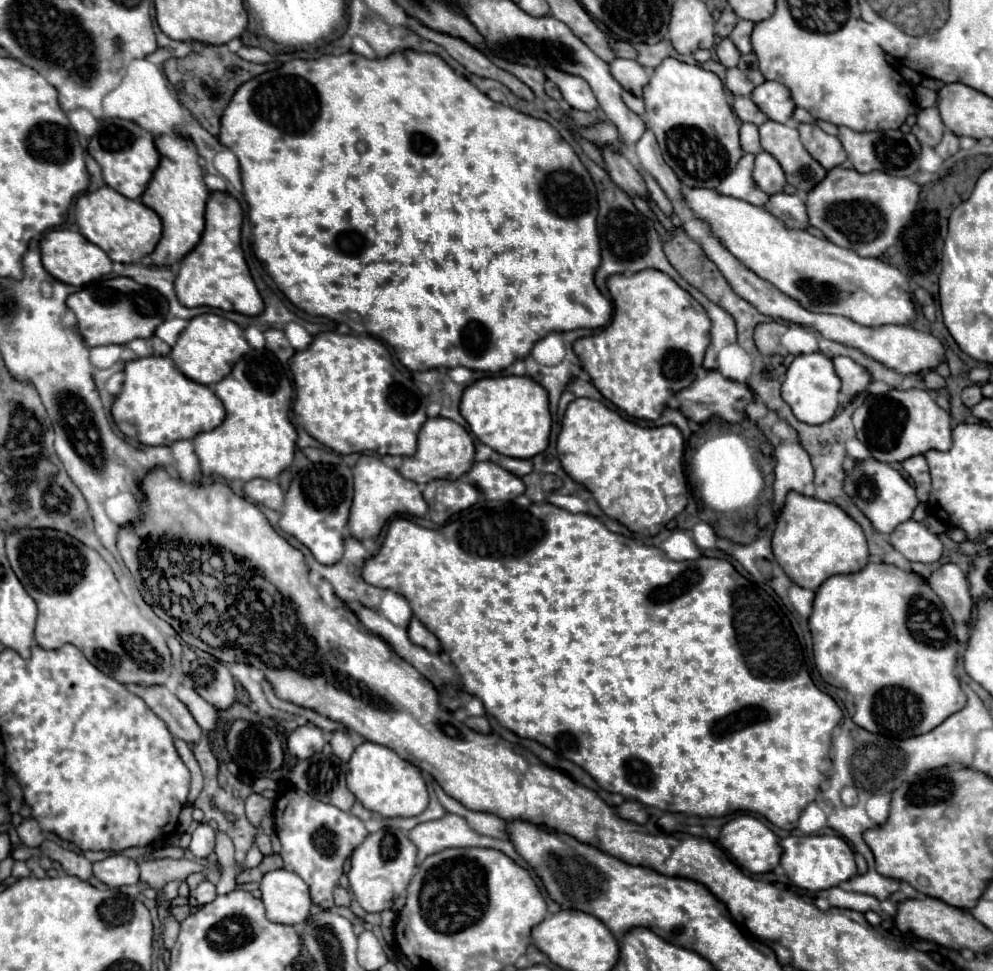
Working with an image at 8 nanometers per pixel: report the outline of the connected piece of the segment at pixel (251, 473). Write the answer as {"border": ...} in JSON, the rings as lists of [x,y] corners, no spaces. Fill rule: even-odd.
{"border":[[[252,350],[214,386],[214,392],[226,408],[226,418],[218,428],[202,432],[192,440],[202,474],[218,474],[226,480],[242,482],[250,478],[278,478],[292,464],[296,446],[296,430],[288,420],[292,384],[280,362],[268,350]]]}

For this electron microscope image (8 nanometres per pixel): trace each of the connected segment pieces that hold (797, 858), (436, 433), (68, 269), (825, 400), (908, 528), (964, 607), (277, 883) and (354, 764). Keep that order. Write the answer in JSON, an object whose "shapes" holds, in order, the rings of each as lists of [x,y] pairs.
{"shapes":[[[[788,836],[780,842],[782,858],[780,864],[786,876],[804,890],[820,892],[828,890],[830,886],[838,886],[844,880],[850,880],[856,874],[854,852],[840,836]]],[[[438,416],[438,418],[430,418],[424,422],[424,426],[418,434],[416,454],[402,458],[402,466],[398,468],[398,472],[416,484],[426,484],[434,478],[456,480],[470,470],[472,462],[474,462],[474,442],[472,442],[470,434],[460,424]]],[[[50,230],[44,234],[42,242],[40,242],[40,252],[42,252],[42,264],[44,268],[60,282],[64,284],[72,284],[72,286],[84,286],[92,280],[98,280],[106,274],[112,272],[112,260],[108,258],[108,254],[98,248],[96,244],[88,242],[82,234],[72,232],[72,230]]],[[[822,352],[796,356],[782,380],[782,398],[790,404],[794,416],[806,424],[828,422],[838,410],[838,392],[840,392],[840,382],[838,376],[834,374],[832,360]]],[[[916,520],[902,522],[892,534],[890,544],[900,550],[910,562],[936,562],[942,556],[942,542],[928,530],[926,524]]],[[[942,564],[928,578],[930,588],[942,598],[946,610],[956,622],[968,622],[972,614],[972,596],[968,592],[968,580],[958,564]]],[[[284,868],[266,872],[260,882],[266,916],[272,922],[302,924],[310,916],[310,894],[306,882]]],[[[362,742],[354,750],[348,766],[348,788],[356,796],[356,800],[360,800],[370,812],[378,812],[384,818],[410,818],[426,810],[428,790],[420,768],[402,760],[392,748],[374,742]]]]}

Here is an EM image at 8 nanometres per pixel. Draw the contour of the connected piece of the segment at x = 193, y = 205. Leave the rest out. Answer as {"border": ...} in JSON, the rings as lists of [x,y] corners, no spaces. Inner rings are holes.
{"border":[[[156,136],[156,148],[162,154],[160,166],[150,180],[148,190],[142,194],[142,202],[160,216],[164,226],[156,250],[150,254],[152,266],[172,266],[200,242],[204,232],[204,208],[210,192],[206,190],[204,174],[198,164],[198,152],[192,142],[182,136]]]}

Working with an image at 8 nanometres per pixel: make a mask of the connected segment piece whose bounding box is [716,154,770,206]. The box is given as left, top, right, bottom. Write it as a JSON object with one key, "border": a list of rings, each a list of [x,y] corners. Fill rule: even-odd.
{"border":[[[744,154],[740,158],[738,166],[720,182],[716,192],[722,194],[722,196],[732,196],[732,198],[746,200],[754,206],[764,206],[770,196],[766,192],[758,190],[758,186],[754,186],[752,168],[754,168],[754,156]]]}

